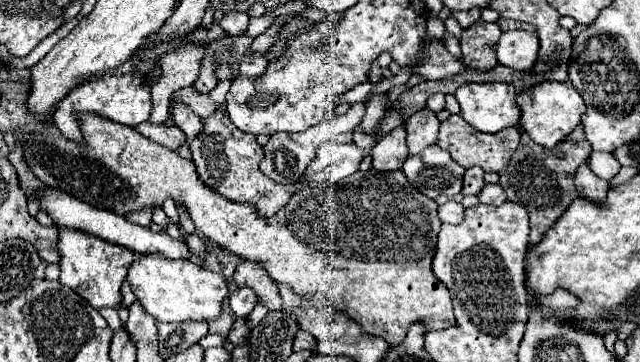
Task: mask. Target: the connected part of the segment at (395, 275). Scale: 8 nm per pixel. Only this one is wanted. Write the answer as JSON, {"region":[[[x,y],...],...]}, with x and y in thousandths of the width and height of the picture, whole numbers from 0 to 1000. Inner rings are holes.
{"region":[[[122,315],[122,331],[128,337],[128,370],[134,381],[131,409],[103,387],[81,337],[72,348],[69,376],[50,376],[44,387],[41,442],[67,508],[97,522],[123,552],[181,591],[203,591],[206,580],[219,580],[231,564],[247,575],[253,569],[256,547],[269,547],[272,558],[284,547],[300,613],[319,657],[344,674],[363,702],[409,724],[434,785],[453,790],[463,812],[506,812],[516,823],[525,856],[559,890],[575,923],[597,928],[616,956],[634,934],[634,912],[647,890],[659,890],[666,912],[694,912],[709,901],[713,884],[706,867],[703,807],[672,740],[681,652],[691,619],[681,597],[684,569],[656,525],[650,525],[634,497],[628,470],[556,475],[534,503],[475,525],[422,608],[400,597],[397,569],[359,558],[325,514],[316,514],[300,448],[225,381],[216,370],[216,359],[172,337],[150,315]]]}

